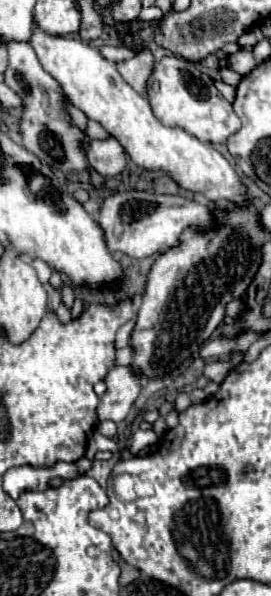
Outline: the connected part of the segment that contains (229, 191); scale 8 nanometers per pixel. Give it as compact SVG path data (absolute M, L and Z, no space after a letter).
M33 24L31 30L31 46L41 62L41 66L63 86L67 98L71 100L71 104L79 110L83 110L87 114L87 118L97 120L111 136L115 136L119 140L119 144L125 148L125 152L131 156L131 160L147 170L165 170L169 172L185 190L191 192L201 192L207 196L207 200L211 202L219 202L219 200L227 200L227 202L237 202L237 204L245 204L247 202L247 188L241 182L241 176L237 174L237 170L231 168L231 164L215 150L211 148L211 144L199 142L195 136L187 134L183 128L175 128L175 126L165 126L161 124L151 108L145 96L139 96L121 76L119 70L115 68L113 62L105 60L97 48L89 46L87 42L79 40L79 38L69 38L69 36L55 36L49 34L45 30L41 30L37 24Z

